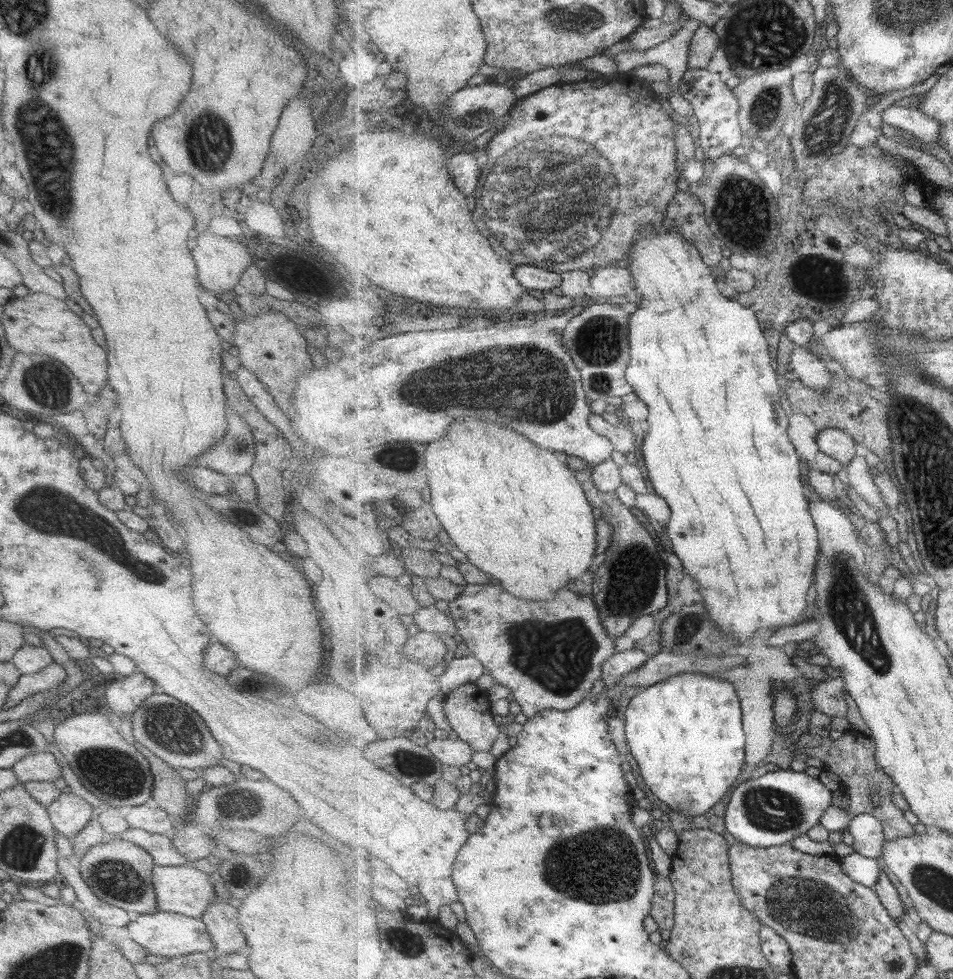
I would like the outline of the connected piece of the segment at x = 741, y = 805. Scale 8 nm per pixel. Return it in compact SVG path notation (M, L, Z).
M769 767L763 776L739 784L727 808L726 828L736 842L757 848L787 845L821 824L821 817L831 808L831 790L805 771Z

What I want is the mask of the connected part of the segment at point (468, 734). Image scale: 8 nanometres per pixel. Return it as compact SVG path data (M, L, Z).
M469 683L452 690L445 695L444 714L449 726L475 752L491 752L493 742L499 738L501 730L493 720L491 704L487 690L481 689L476 683Z

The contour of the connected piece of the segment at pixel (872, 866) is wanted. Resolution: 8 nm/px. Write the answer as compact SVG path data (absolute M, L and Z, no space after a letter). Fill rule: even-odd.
M853 852L849 856L838 858L841 870L854 881L866 887L874 889L884 865L881 860L873 859Z

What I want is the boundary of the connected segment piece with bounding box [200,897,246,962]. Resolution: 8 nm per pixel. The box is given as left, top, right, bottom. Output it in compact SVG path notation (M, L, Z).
M216 897L207 905L200 919L214 942L211 962L214 962L214 958L241 952L241 946L246 946L236 917L236 908L229 903Z

